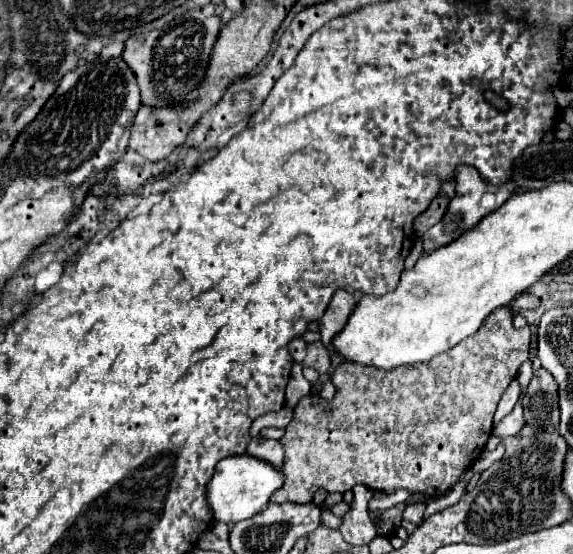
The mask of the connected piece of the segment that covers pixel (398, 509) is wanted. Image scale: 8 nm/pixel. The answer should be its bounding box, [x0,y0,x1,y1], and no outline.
[378,504,406,536]

